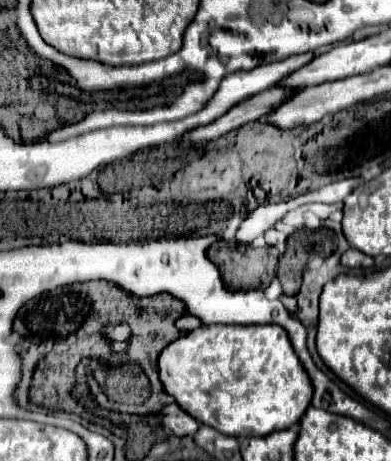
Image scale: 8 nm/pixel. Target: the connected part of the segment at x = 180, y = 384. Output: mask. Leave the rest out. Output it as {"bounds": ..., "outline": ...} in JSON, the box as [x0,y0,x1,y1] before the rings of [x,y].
{"bounds":[159,324,313,438],"outline":[[[277,324],[199,326],[161,352],[159,378],[193,418],[237,438],[297,426],[313,396],[311,378],[297,358],[289,334]]]}

